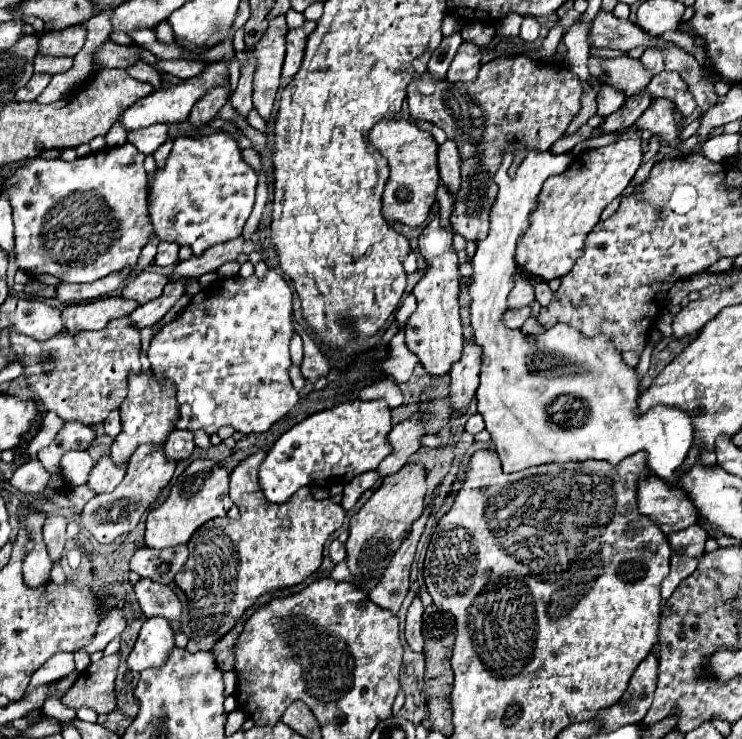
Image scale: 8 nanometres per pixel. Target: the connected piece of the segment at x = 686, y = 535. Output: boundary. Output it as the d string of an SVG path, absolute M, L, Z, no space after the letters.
M692 525L688 529L670 533L668 543L672 549L672 559L670 559L670 575L662 582L664 601L674 593L680 581L692 575L692 571L698 567L698 561L704 555L706 531L700 525Z

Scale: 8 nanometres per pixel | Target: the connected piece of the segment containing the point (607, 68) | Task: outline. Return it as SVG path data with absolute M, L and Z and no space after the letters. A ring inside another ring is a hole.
M628 55L602 59L600 67L602 67L602 75L606 77L604 83L622 91L626 97L646 89L646 85L654 77L646 71L646 67L642 67L638 59L632 59Z

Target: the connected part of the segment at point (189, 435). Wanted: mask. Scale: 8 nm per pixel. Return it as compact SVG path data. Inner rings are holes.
M172 431L170 439L164 443L166 455L174 461L188 459L194 451L194 433L192 431Z

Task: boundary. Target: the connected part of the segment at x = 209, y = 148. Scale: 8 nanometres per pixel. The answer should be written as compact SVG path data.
M214 133L200 139L176 139L166 169L158 169L154 175L148 197L154 233L162 241L190 245L194 255L202 255L216 243L240 237L254 207L256 179L254 169L242 159L230 135Z

